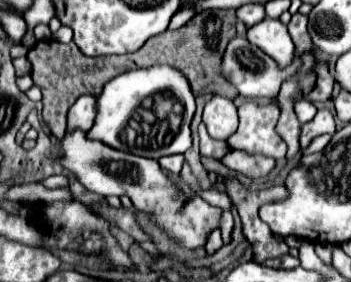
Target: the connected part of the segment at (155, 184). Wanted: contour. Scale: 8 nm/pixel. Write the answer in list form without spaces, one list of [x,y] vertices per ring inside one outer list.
[[[70,130],[66,136],[58,140],[58,156],[54,158],[62,168],[72,172],[78,182],[102,196],[124,196],[128,194],[134,202],[134,206],[144,212],[152,214],[152,220],[162,224],[172,238],[182,242],[188,248],[198,248],[206,244],[208,234],[218,228],[220,208],[210,206],[200,196],[192,196],[190,202],[184,198],[184,194],[176,188],[176,184],[162,172],[156,160],[140,158],[122,150],[116,150],[100,140],[88,140],[86,130]]]

